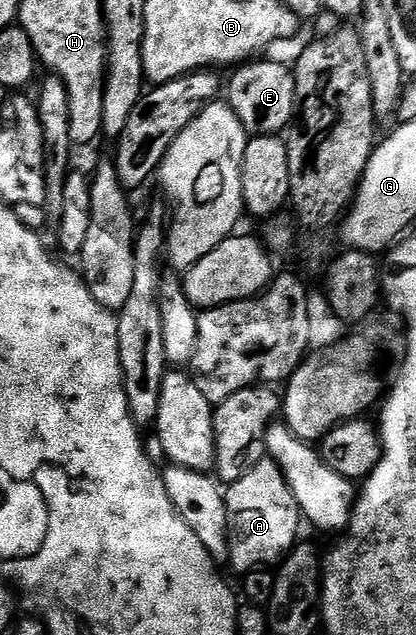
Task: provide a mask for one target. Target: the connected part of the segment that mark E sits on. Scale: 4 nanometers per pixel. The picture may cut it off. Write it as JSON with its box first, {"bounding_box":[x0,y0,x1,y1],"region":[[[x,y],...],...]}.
{"bounding_box":[225,60,295,136],"region":[[[251,60],[248,61],[246,64],[240,65],[238,67],[239,70],[236,72],[235,75],[232,76],[231,78],[231,83],[228,84],[226,83],[225,86],[225,98],[226,101],[229,103],[231,111],[234,112],[234,114],[237,116],[237,120],[241,120],[241,124],[245,129],[247,129],[248,135],[251,136],[258,136],[260,134],[278,134],[282,135],[284,131],[290,127],[294,117],[295,117],[295,76],[292,70],[292,67],[290,65],[287,66],[282,66],[281,63],[279,62],[255,62],[259,60]]]}

